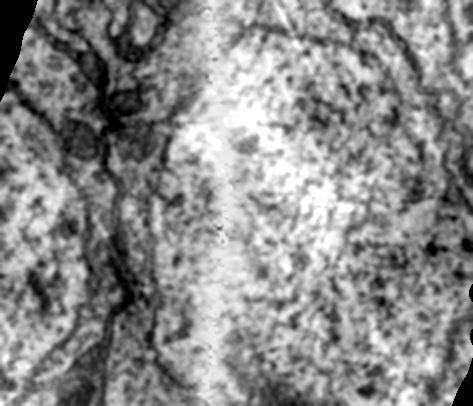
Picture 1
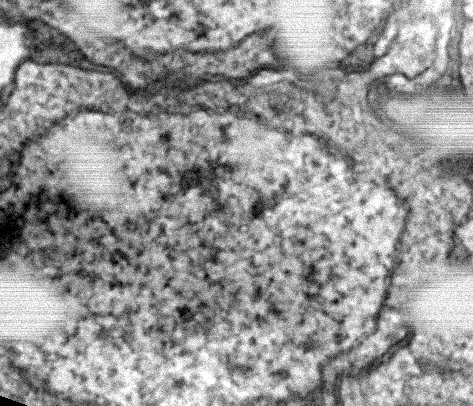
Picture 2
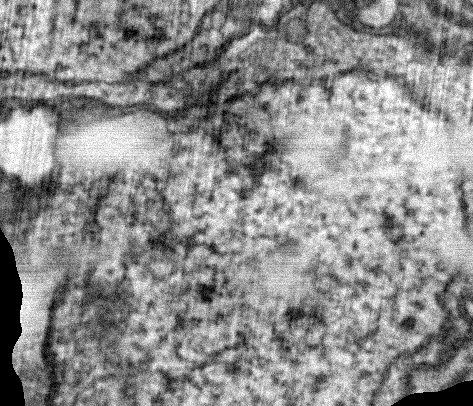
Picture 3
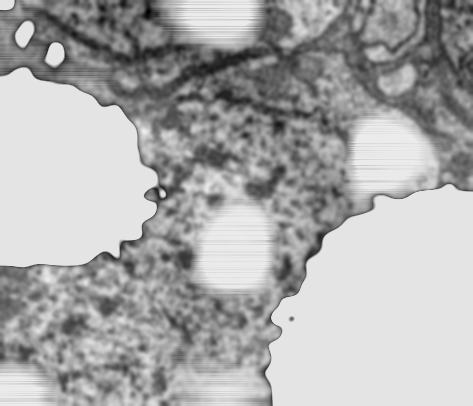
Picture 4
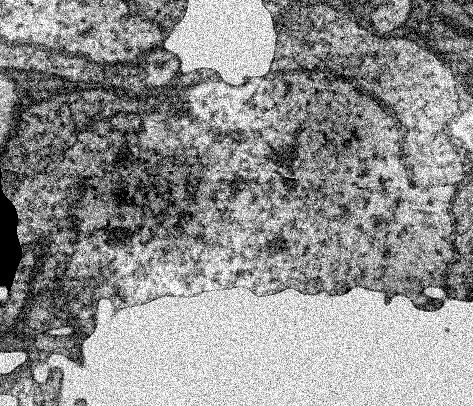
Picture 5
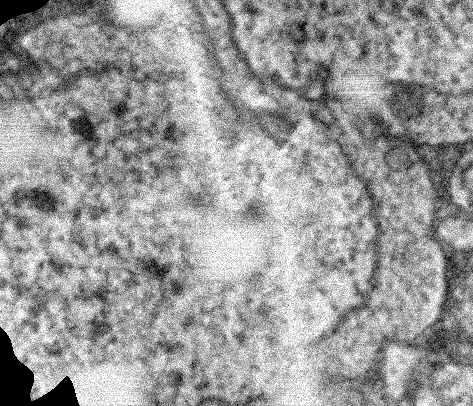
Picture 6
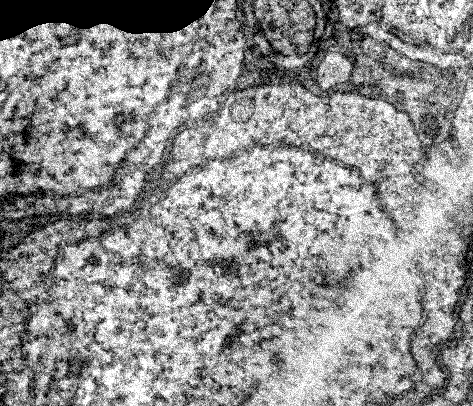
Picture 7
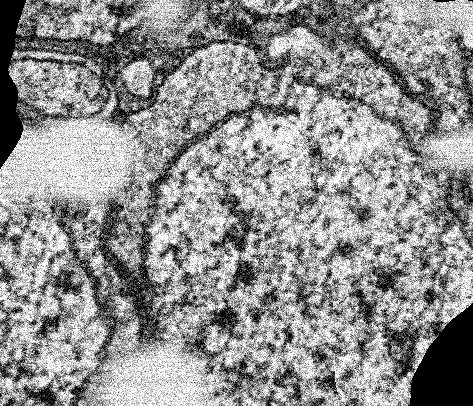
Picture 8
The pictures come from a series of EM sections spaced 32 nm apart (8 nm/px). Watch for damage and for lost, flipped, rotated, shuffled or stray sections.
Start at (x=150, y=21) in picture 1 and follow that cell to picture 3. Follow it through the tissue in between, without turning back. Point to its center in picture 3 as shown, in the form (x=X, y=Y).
(x=378, y=15)

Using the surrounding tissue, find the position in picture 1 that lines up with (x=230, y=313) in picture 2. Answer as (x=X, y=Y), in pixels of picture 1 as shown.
(x=361, y=200)

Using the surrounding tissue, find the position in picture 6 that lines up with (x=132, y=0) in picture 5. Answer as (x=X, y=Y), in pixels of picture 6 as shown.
(x=304, y=33)

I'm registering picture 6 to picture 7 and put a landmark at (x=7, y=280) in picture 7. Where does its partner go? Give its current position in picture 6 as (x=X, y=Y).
(x=147, y=35)

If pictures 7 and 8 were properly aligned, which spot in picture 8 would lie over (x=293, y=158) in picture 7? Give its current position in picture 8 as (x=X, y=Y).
(x=190, y=160)

